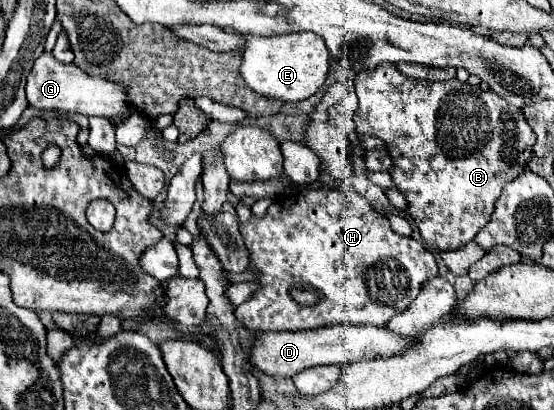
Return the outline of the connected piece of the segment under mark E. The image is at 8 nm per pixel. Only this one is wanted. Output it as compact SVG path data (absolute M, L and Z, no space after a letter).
M309 31L261 37L261 35L243 35L245 53L241 63L241 77L245 83L265 97L275 97L283 101L303 101L319 91L327 79L329 55L323 39L311 35Z

